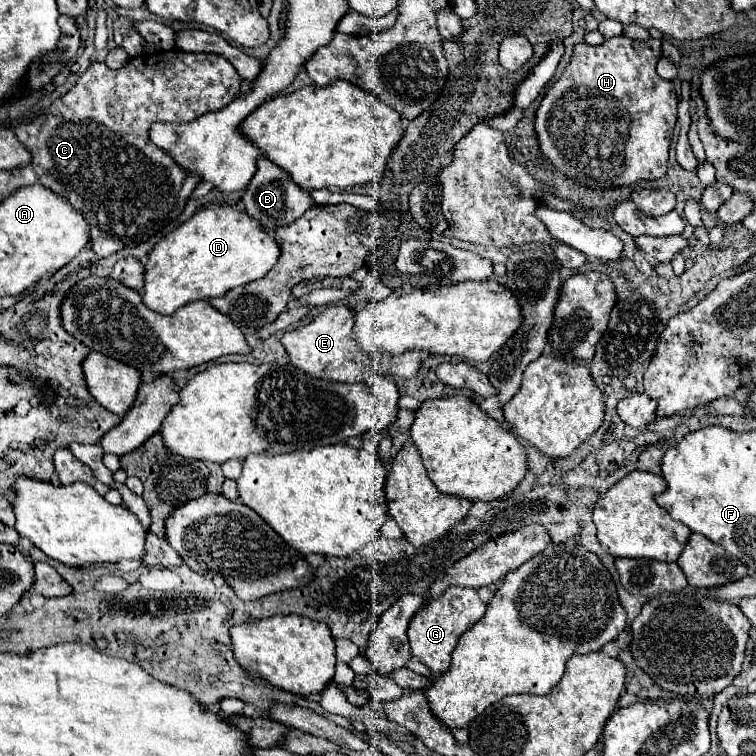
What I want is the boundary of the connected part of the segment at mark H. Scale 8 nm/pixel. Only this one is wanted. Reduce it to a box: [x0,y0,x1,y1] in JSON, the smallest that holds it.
[536,35,676,187]

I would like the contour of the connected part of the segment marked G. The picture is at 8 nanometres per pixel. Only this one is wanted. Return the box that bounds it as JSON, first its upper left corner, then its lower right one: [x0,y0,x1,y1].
[408,587,486,675]

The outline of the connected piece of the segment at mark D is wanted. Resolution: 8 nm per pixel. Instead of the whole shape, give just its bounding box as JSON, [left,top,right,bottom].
[144,205,280,315]

